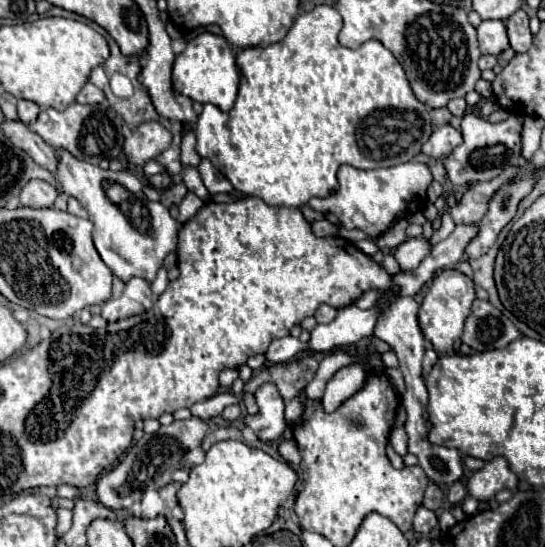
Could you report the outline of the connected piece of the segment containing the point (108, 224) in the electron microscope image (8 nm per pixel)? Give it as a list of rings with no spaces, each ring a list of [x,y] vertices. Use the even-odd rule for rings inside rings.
[[[61,152],[61,160],[59,160],[55,178],[63,184],[63,192],[77,198],[89,212],[89,220],[93,222],[95,248],[97,248],[99,256],[103,258],[103,262],[111,268],[111,272],[123,282],[129,282],[133,276],[141,276],[147,282],[153,282],[157,270],[163,266],[163,258],[169,252],[175,252],[175,248],[177,248],[177,232],[179,232],[177,220],[171,218],[169,210],[161,202],[147,200],[145,206],[149,210],[149,220],[141,222],[141,226],[135,228],[133,222],[119,210],[119,206],[113,204],[105,194],[107,182],[117,182],[123,188],[127,188],[131,194],[135,194],[137,198],[145,200],[141,180],[129,170],[121,170],[121,172],[101,170],[99,166],[77,160],[69,152]]]

